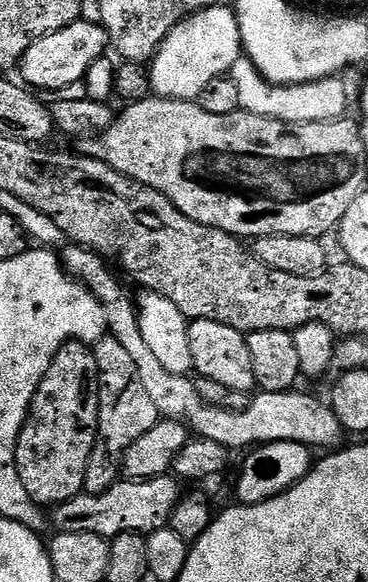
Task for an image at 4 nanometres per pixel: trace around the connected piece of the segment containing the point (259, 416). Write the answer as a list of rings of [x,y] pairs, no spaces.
[[[68,244],[63,247],[62,261],[65,270],[102,304],[108,321],[108,334],[118,340],[118,344],[122,344],[122,348],[126,348],[126,353],[134,359],[134,364],[138,364],[138,376],[142,376],[142,384],[154,408],[158,408],[161,419],[182,422],[195,437],[214,440],[214,444],[222,444],[229,452],[247,451],[275,442],[293,442],[309,448],[336,448],[343,443],[340,441],[346,438],[346,432],[331,405],[327,401],[319,402],[312,394],[299,394],[296,388],[286,392],[257,393],[245,410],[224,410],[221,406],[207,405],[189,375],[166,372],[166,368],[150,353],[136,319],[137,303],[128,300],[115,276],[108,271],[109,263],[101,255],[87,246]]]

